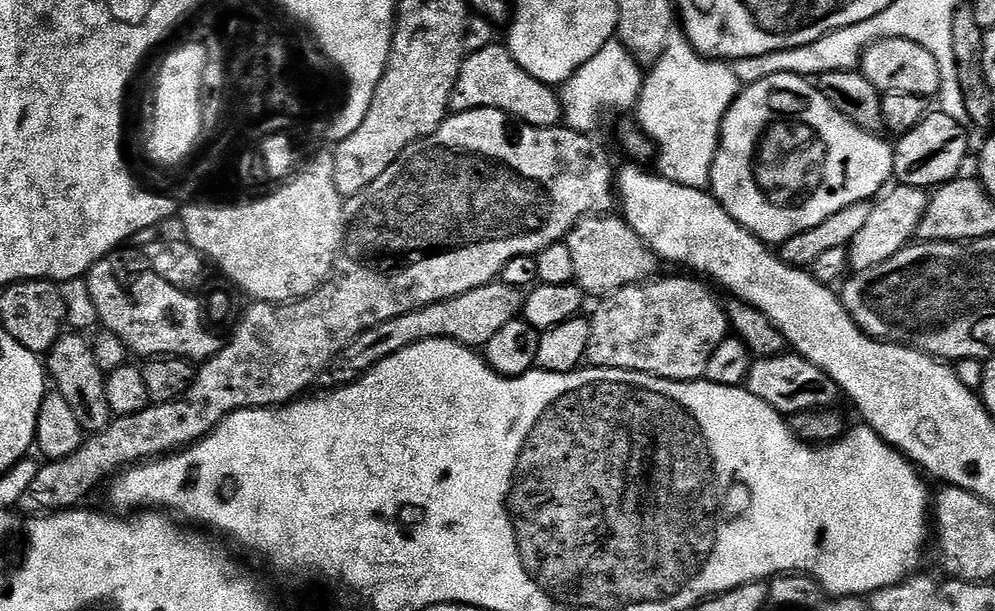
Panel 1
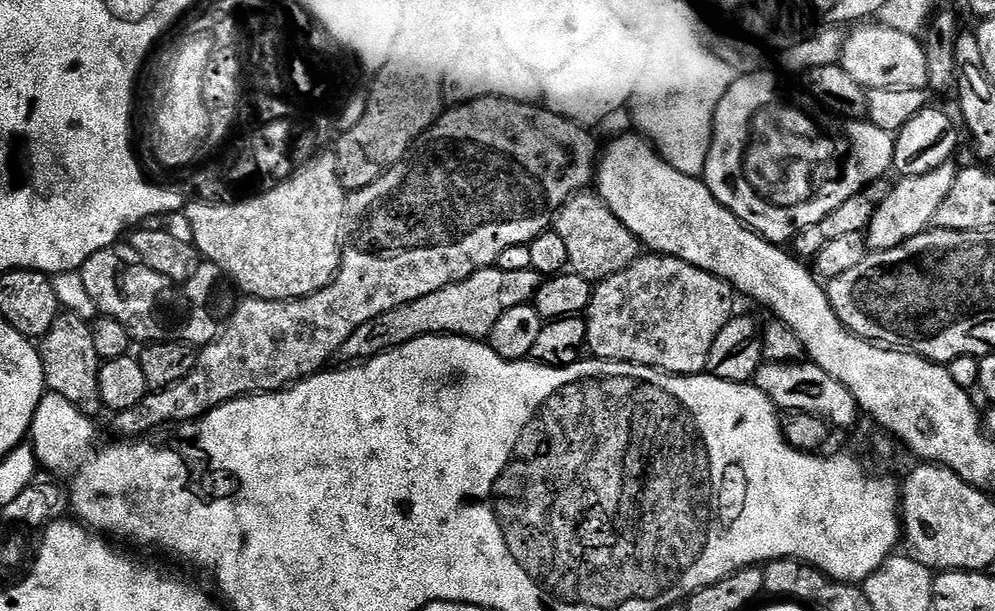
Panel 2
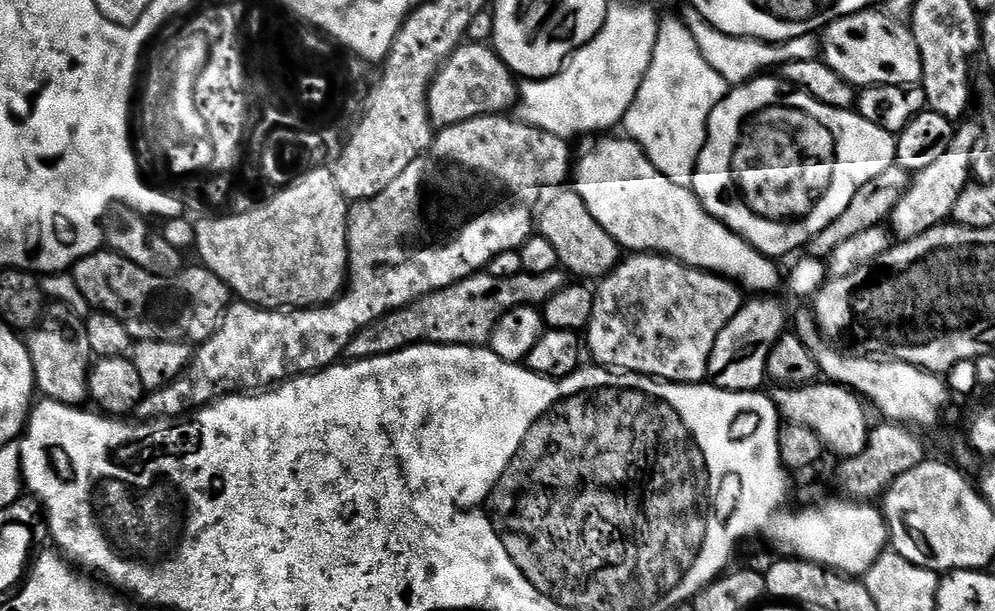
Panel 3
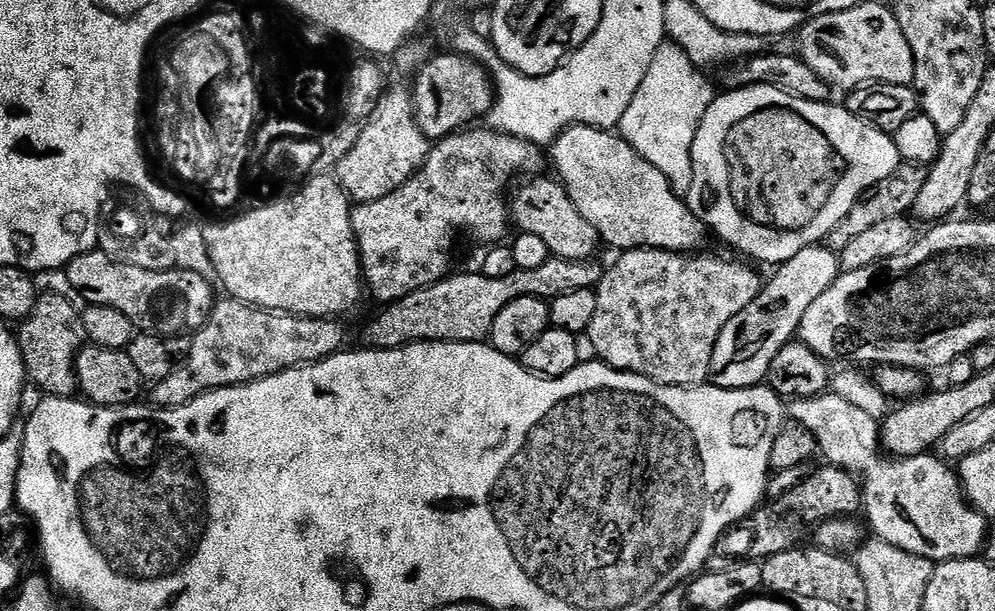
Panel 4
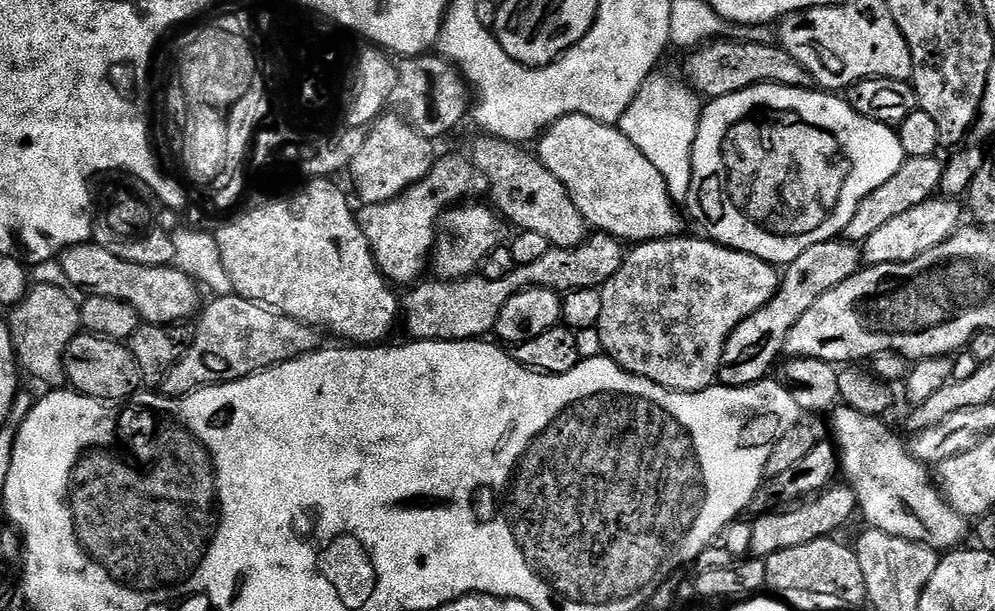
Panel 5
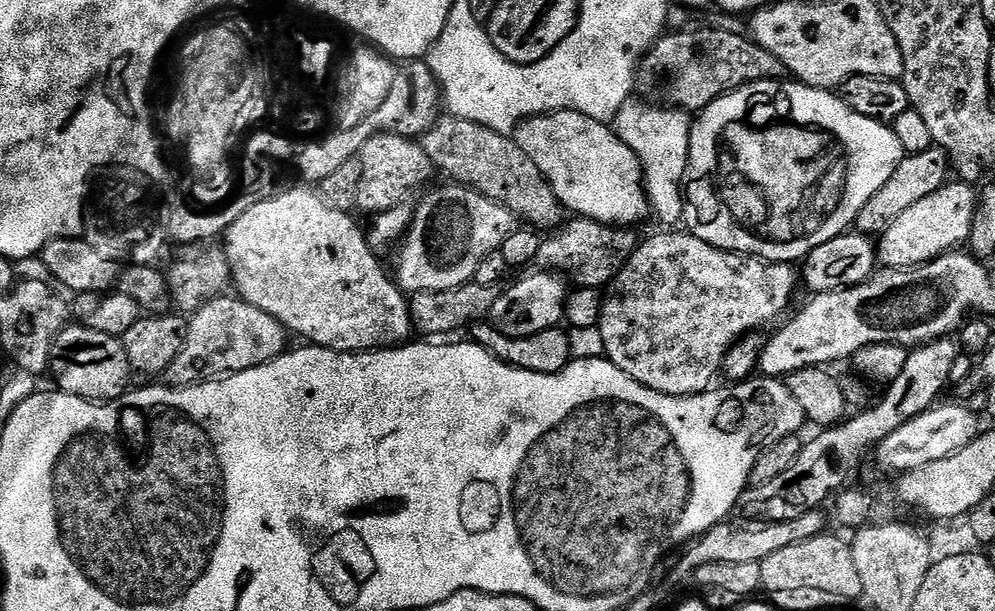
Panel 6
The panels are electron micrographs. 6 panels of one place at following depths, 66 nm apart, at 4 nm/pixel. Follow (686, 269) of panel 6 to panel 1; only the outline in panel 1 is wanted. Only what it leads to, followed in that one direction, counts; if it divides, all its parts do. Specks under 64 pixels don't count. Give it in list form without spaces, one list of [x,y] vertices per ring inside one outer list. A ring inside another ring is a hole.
[[[668,276],[665,280],[653,278],[643,284],[628,284],[622,290],[612,292],[603,297],[596,308],[596,313],[590,316],[592,329],[590,330],[590,346],[586,357],[587,363],[594,368],[617,368],[618,370],[630,370],[631,372],[645,372],[651,376],[660,376],[663,380],[699,380],[704,376],[706,366],[710,362],[710,354],[718,350],[718,346],[724,340],[729,339],[730,325],[728,323],[728,313],[723,303],[716,301],[716,296],[707,288],[709,285],[703,279],[688,276]]]

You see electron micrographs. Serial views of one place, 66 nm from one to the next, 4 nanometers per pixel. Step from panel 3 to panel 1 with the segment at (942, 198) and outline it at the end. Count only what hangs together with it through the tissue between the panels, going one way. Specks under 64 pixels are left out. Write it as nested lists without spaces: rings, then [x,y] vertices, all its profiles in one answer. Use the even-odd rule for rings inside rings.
[[[896,186],[896,189],[885,191],[873,203],[870,210],[870,219],[854,234],[851,244],[848,245],[848,263],[853,273],[865,272],[882,262],[886,258],[894,258],[903,248],[913,243],[918,226],[926,214],[930,196],[922,188],[906,188]]]

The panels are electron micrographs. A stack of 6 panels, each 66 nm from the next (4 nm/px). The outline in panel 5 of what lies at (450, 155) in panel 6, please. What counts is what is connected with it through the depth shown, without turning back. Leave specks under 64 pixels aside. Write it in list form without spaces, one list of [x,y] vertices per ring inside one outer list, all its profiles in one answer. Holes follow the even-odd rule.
[[[487,134],[477,135],[472,144],[472,158],[483,176],[492,186],[491,203],[495,211],[519,231],[538,234],[553,248],[573,248],[586,238],[586,221],[574,206],[570,194],[550,174],[550,170],[535,155],[530,156],[525,147]]]

